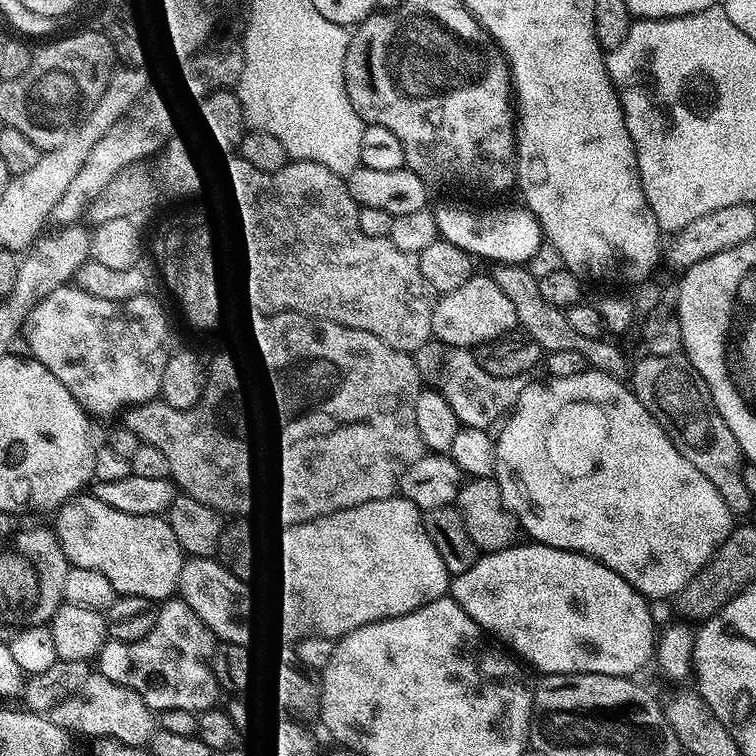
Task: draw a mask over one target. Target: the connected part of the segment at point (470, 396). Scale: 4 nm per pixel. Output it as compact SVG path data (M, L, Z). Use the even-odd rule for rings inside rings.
M448 348L444 350L445 354L442 358L444 362L444 372L448 376L448 380L452 384L456 384L458 399L451 401L452 409L455 411L456 417L459 418L461 425L468 428L489 429L492 424L497 421L499 423L517 404L518 398L521 397L523 390L526 390L532 382L530 374L515 375L514 378L497 378L492 374L483 371L477 364L475 353L467 348Z

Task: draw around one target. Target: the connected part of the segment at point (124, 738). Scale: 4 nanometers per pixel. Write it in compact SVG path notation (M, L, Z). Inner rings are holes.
M90 674L70 695L50 713L54 726L63 732L80 736L107 736L118 738L118 742L129 744L135 748L147 745L152 733L157 731L158 720L146 702L126 686L116 685L101 674Z

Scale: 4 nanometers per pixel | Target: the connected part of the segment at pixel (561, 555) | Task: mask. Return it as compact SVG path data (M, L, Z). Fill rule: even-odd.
M520 542L513 547L481 555L475 563L465 567L468 569L457 580L455 577L455 580L451 583L450 595L452 599L459 602L462 610L466 610L466 614L470 614L474 618L474 622L478 622L485 633L491 634L493 637L504 636L505 642L509 644L507 647L517 657L525 656L540 671L540 674L597 672L598 674L610 674L611 676L631 677L633 674L636 674L632 672L638 671L647 660L649 663L653 659L654 632L652 636L652 631L654 631L654 625L652 622L652 609L645 597L641 596L635 588L628 585L617 572L607 568L601 560L595 560L589 556L584 556L581 552L571 552L565 548L555 548L554 546L546 546L545 544L537 544L535 542L527 543L523 544L523 542Z

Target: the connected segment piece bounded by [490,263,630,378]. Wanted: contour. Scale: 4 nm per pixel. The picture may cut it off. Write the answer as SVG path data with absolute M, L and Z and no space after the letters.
M497 263L493 268L495 269L491 269L490 272L492 280L498 286L498 290L502 290L502 294L506 294L506 298L510 298L510 302L514 306L517 325L525 336L534 338L534 342L538 342L538 346L545 353L554 350L575 350L578 354L582 354L582 358L588 360L589 369L605 372L617 378L629 375L630 360L624 357L624 352L618 345L611 344L608 338L595 340L578 334L575 332L574 326L570 326L567 311L558 306L550 306L550 302L546 302L546 298L542 298L539 279L532 273L531 267L522 264Z

